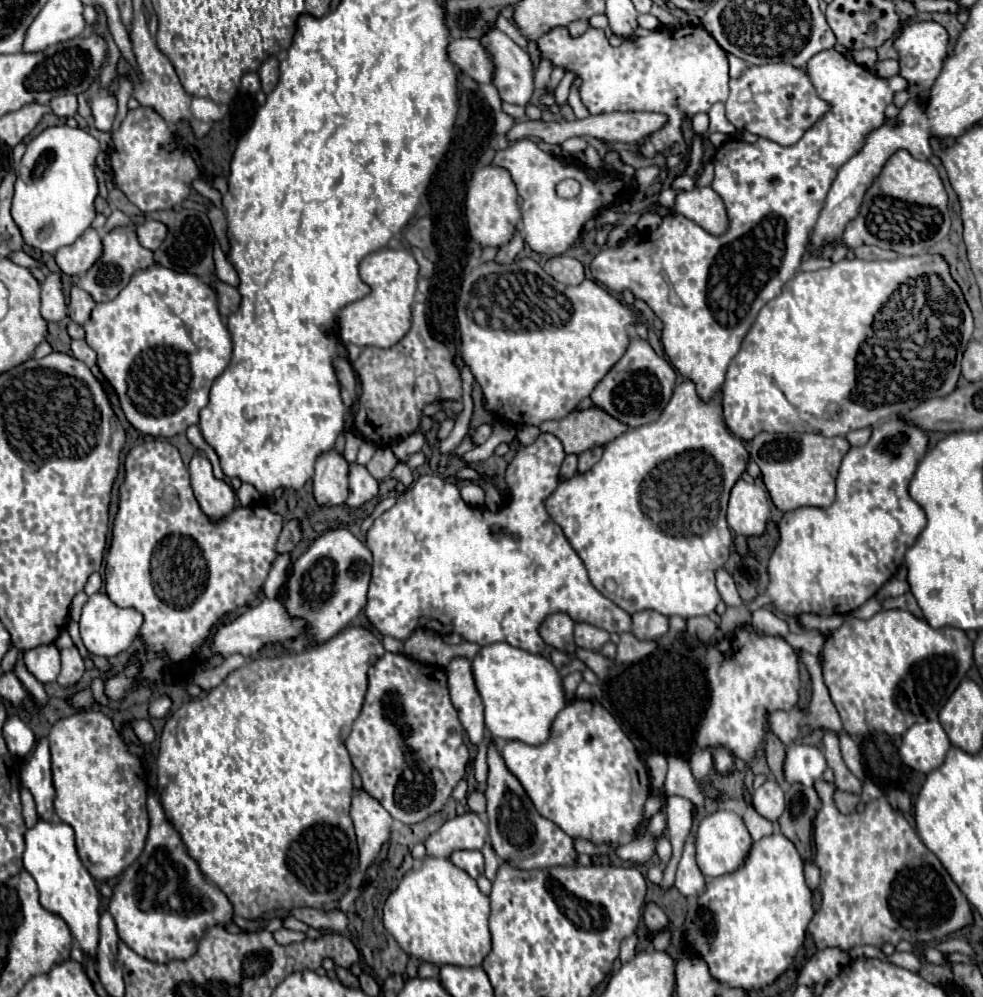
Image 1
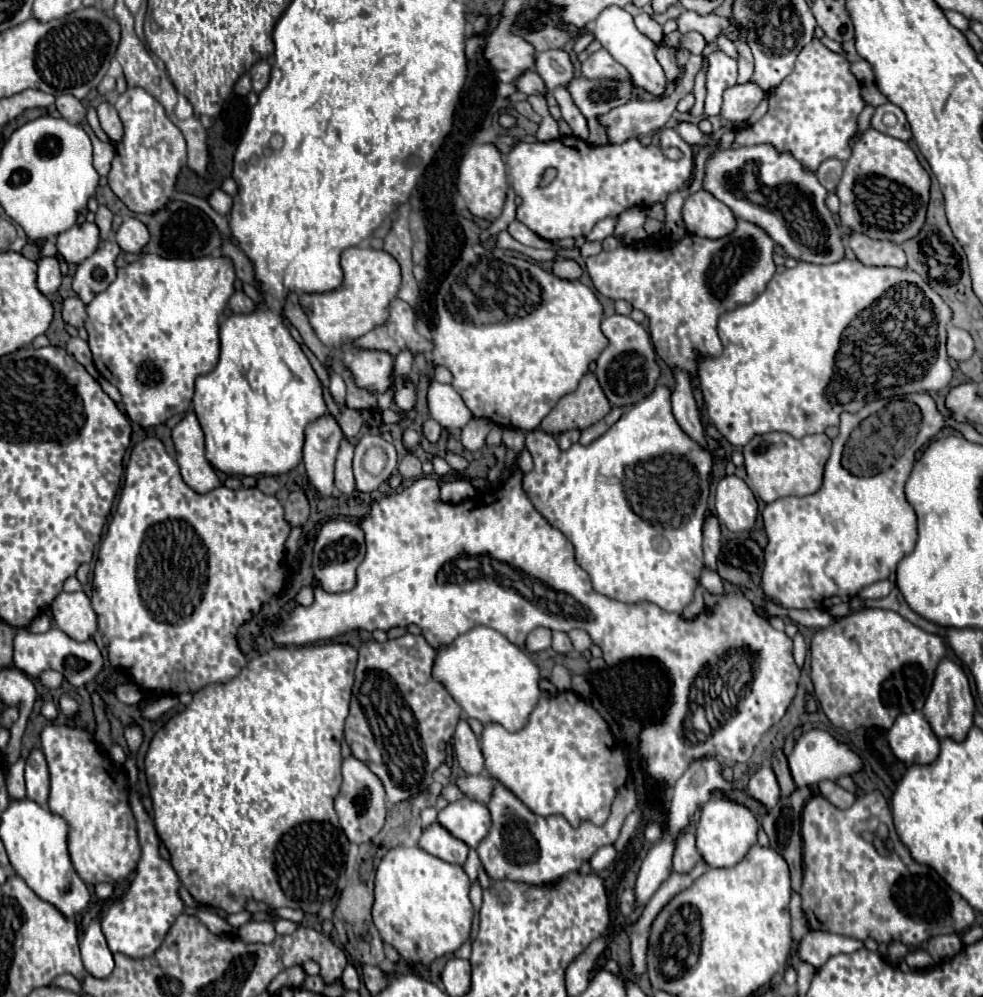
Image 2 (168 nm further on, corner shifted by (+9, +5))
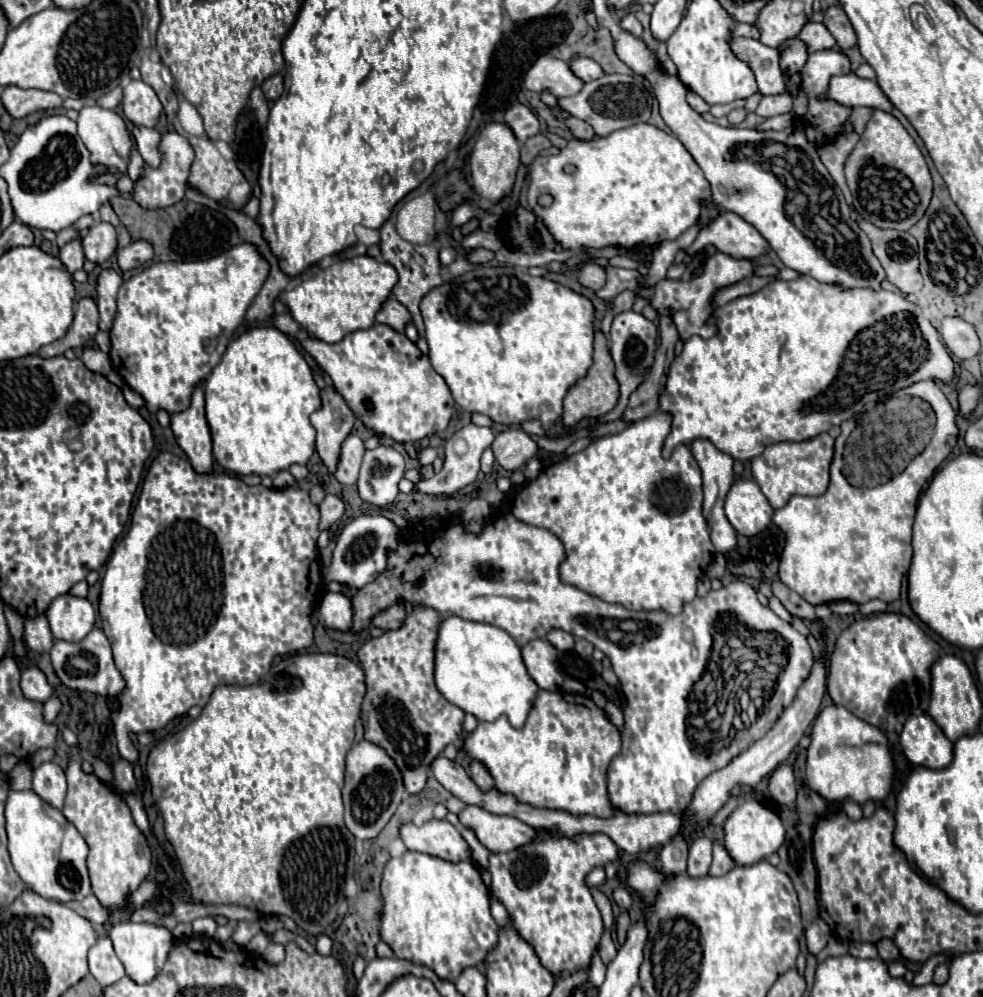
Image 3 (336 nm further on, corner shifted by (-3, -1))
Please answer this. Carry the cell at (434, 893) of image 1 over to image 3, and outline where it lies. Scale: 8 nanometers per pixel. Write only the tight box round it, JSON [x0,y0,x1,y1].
[381,851,497,981]

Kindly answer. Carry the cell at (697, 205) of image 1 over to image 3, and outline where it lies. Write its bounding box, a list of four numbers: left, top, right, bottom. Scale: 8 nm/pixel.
[686,211,769,259]

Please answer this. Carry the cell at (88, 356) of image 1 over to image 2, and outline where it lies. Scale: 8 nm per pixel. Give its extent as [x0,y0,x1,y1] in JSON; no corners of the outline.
[67,337,91,365]

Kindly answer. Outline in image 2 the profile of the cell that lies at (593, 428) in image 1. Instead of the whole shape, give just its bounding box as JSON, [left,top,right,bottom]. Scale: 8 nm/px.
[541,373,611,435]

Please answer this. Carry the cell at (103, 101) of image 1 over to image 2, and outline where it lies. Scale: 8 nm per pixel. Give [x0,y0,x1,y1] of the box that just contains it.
[97,103,123,141]

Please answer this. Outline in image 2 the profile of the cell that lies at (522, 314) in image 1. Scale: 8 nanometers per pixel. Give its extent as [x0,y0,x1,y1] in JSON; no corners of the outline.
[431,251,607,433]

